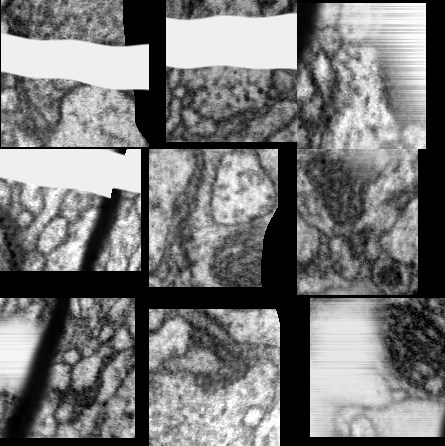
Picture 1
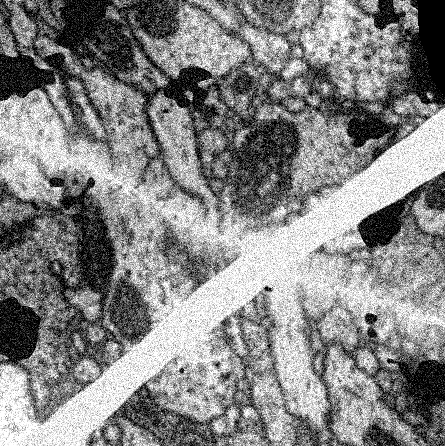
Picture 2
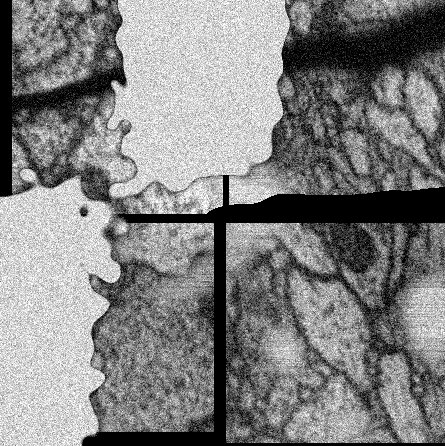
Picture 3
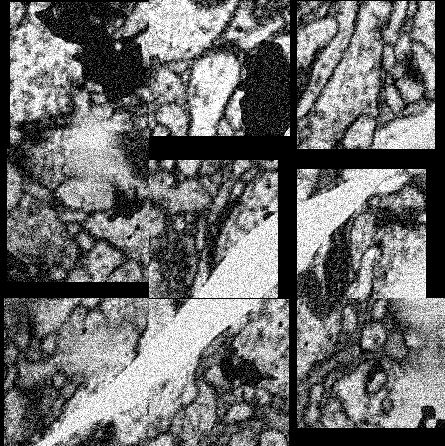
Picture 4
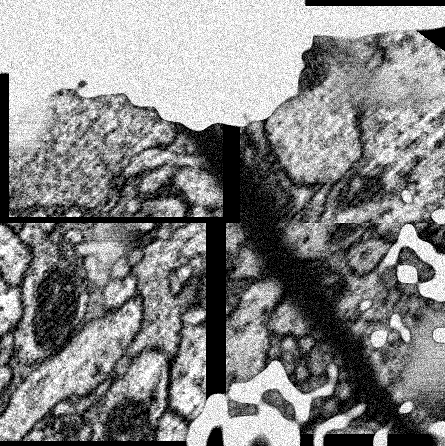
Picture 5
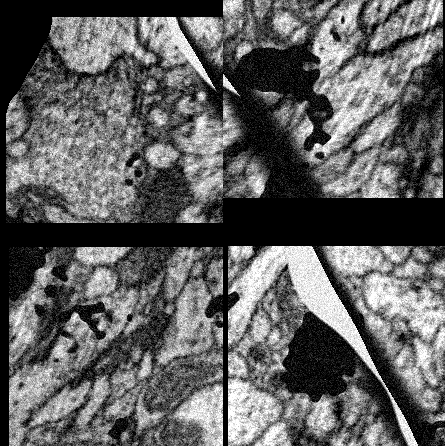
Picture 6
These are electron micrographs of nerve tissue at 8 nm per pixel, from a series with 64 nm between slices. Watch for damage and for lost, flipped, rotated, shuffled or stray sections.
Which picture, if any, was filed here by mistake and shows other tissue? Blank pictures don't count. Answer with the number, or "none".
none

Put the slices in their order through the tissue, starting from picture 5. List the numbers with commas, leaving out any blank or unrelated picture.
5, 3, 6, 1, 2, 4

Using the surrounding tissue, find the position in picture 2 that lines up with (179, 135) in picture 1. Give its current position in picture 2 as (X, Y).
(244, 425)

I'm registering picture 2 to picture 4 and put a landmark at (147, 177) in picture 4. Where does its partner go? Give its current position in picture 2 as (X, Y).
(258, 200)

